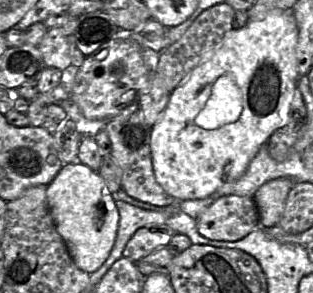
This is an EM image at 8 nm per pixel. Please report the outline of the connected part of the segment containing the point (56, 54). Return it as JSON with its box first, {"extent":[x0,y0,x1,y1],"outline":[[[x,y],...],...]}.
{"extent":[37,27,71,72],"outline":[[[62,27],[48,29],[37,48],[46,67],[71,72],[70,39],[63,33]]]}

